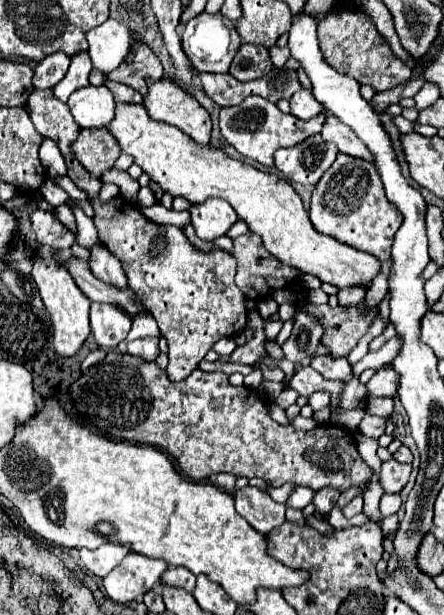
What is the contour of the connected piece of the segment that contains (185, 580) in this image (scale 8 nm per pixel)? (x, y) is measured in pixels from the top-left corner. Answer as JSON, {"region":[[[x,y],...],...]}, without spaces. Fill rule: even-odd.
{"region":[[[168,567],[162,573],[162,583],[164,585],[182,587],[188,593],[192,593],[192,589],[194,589],[194,581],[196,581],[196,577],[192,573],[188,573],[188,569],[184,569],[184,567]]]}

